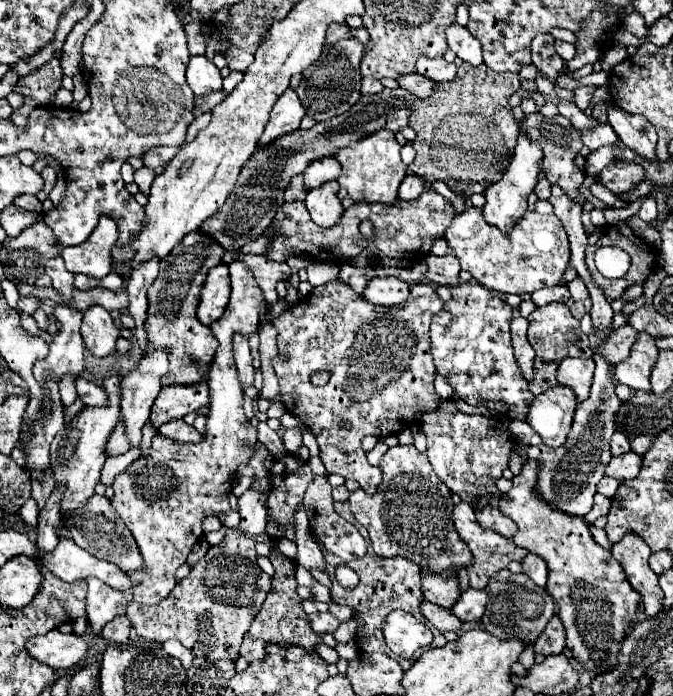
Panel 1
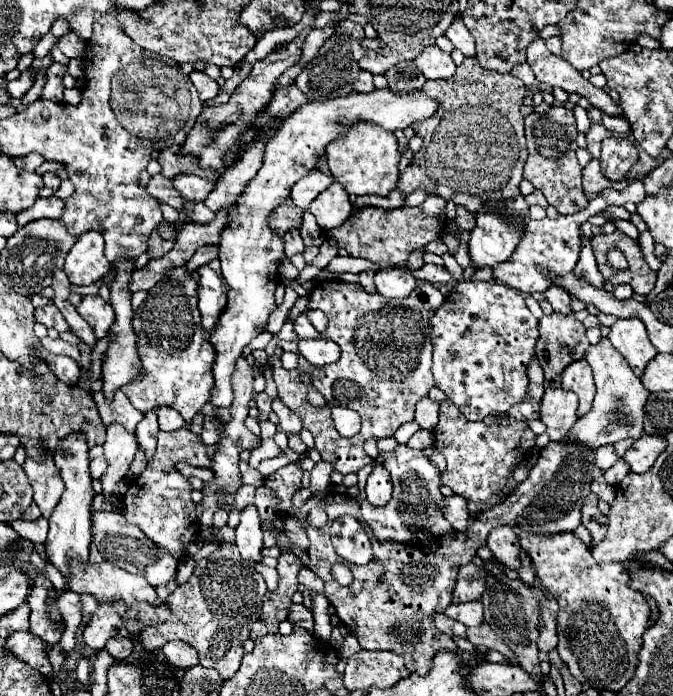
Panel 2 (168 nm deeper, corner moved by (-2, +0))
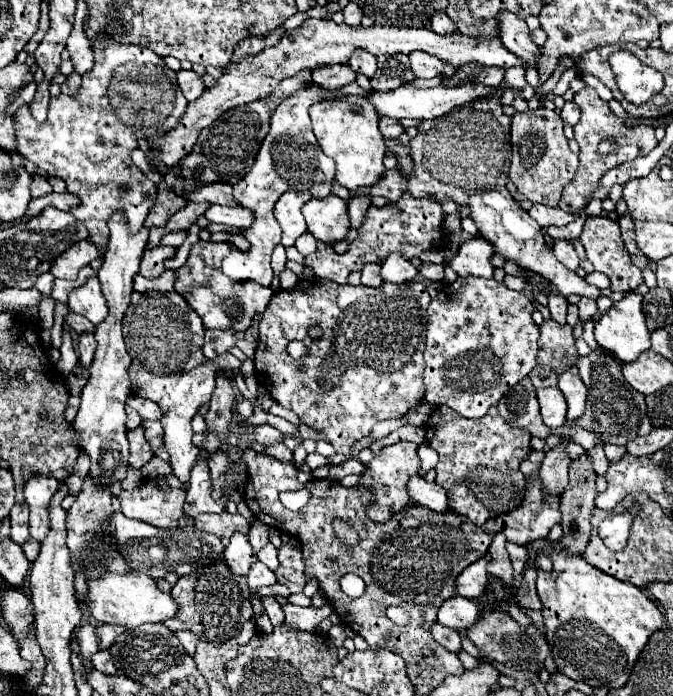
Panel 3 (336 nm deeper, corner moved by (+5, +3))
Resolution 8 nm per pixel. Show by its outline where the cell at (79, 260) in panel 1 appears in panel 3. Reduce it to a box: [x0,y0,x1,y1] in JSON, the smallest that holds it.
[51,239,103,279]

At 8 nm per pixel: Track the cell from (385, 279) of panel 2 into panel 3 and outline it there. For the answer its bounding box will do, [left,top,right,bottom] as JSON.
[381,253,417,283]

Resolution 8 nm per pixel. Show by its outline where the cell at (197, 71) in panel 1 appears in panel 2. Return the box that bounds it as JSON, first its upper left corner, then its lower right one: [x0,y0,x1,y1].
[190,72,220,102]

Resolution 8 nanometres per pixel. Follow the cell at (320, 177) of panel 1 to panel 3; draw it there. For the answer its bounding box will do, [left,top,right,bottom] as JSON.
[275,191,311,245]

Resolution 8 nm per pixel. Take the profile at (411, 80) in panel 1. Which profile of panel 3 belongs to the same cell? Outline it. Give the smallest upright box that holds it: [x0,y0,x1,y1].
[371,55,415,91]

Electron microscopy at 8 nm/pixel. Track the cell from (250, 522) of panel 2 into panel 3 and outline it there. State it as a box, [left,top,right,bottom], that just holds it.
[223,533,257,575]

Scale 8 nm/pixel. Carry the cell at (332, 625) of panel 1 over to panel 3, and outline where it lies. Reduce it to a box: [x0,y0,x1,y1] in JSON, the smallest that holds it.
[263,597,285,625]

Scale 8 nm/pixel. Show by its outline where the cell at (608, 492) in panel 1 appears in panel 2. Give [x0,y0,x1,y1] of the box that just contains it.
[604,458,630,486]

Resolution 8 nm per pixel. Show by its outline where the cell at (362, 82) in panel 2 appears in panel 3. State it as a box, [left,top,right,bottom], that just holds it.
[313,65,357,89]

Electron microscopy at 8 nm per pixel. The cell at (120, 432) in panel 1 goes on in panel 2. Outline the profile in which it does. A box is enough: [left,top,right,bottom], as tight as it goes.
[88,446,106,480]

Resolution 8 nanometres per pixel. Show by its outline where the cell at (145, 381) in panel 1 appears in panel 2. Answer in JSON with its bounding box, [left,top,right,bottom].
[100,422,138,502]

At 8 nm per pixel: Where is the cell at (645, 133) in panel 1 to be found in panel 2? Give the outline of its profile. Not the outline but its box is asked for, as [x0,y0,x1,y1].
[526,36,622,116]

